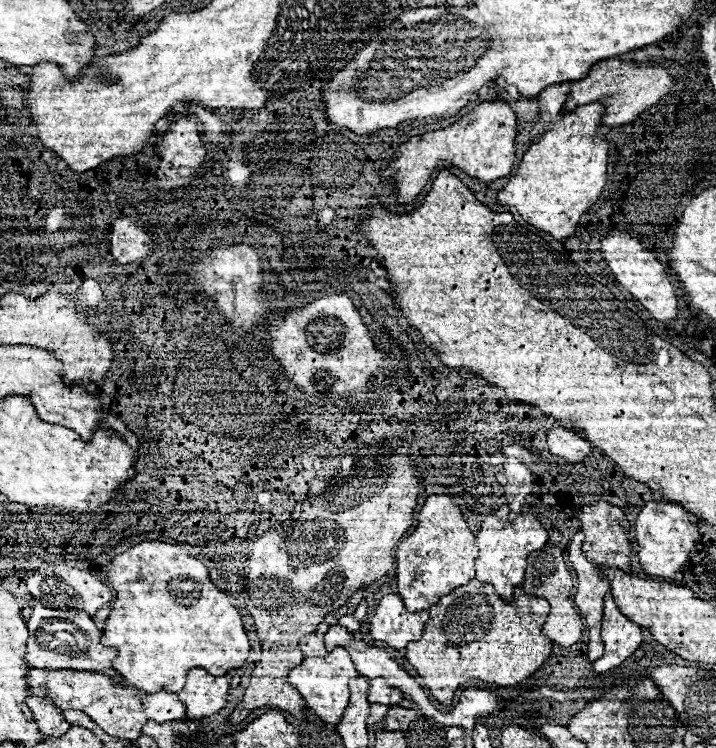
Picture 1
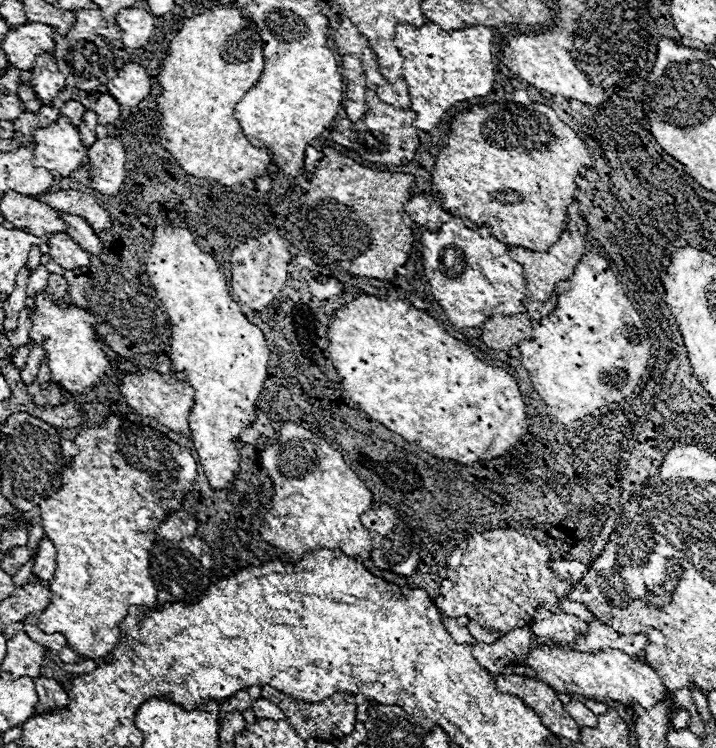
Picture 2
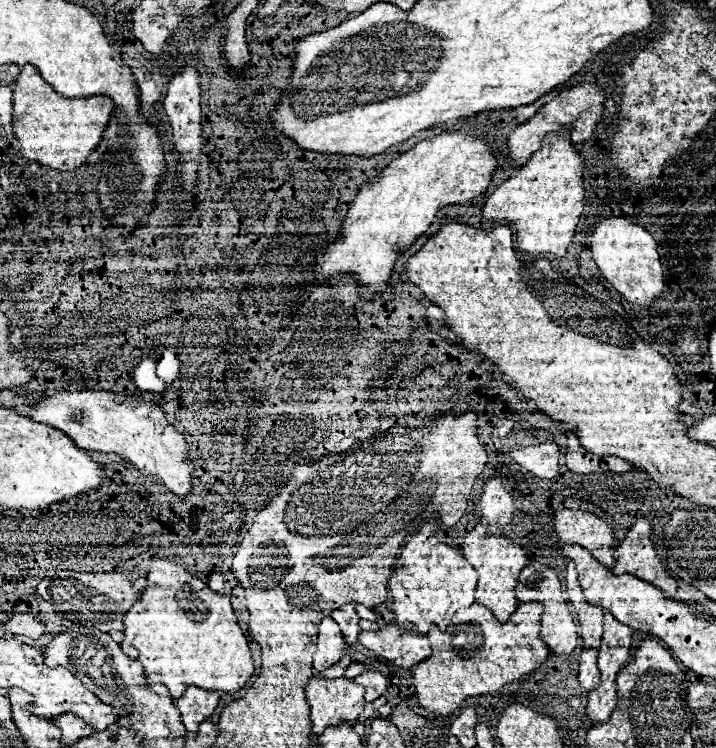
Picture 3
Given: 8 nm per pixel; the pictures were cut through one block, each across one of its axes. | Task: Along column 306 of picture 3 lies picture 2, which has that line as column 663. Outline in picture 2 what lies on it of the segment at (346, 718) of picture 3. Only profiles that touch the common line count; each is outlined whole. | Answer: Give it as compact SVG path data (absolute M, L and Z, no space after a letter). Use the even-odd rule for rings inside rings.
M536 646L526 652L526 658L518 664L528 670L526 676L540 682L548 682L558 694L580 694L586 698L610 698L624 706L640 704L642 708L652 708L654 704L666 698L666 688L652 666L642 660L636 660L620 650L596 650L596 652L578 652L570 646Z

